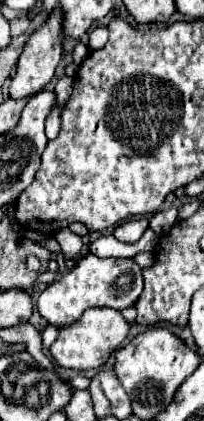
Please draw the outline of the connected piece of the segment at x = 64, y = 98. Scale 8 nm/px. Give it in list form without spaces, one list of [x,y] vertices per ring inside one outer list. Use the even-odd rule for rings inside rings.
[[[68,76],[61,78],[57,83],[57,103],[64,109],[73,89],[74,79]]]

